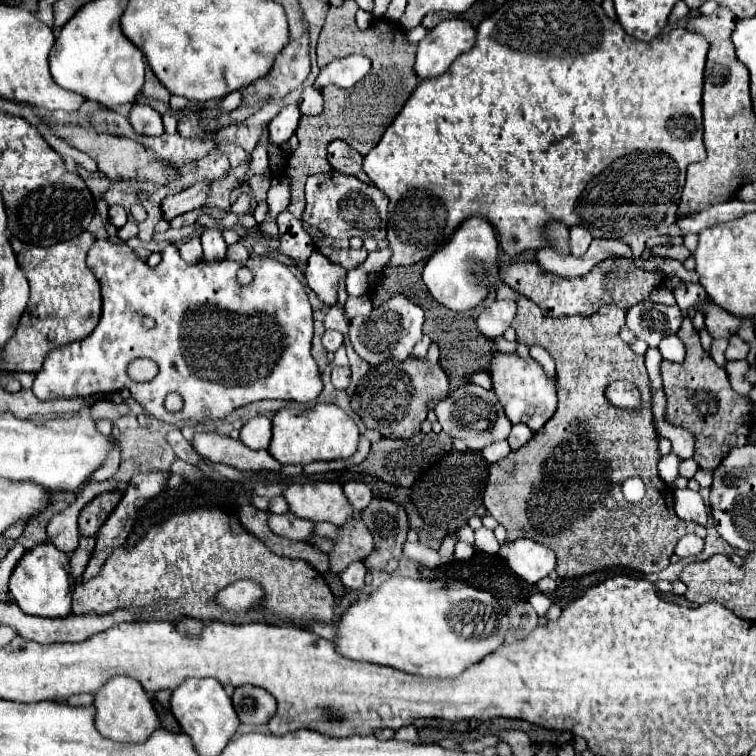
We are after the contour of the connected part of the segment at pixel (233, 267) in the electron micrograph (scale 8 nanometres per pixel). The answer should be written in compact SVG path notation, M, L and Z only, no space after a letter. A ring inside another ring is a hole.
M97 239L89 249L87 265L101 283L101 321L89 337L57 347L45 357L45 363L33 381L33 393L37 399L49 401L59 397L91 397L127 389L149 415L165 423L179 423L183 419L223 419L233 409L261 399L307 403L319 397L323 383L317 363L311 357L311 305L301 281L273 257L249 259L245 263L245 267L255 277L249 285L241 285L237 281L237 271L243 267L241 263L231 259L217 263L187 263L181 259L175 245L167 245L161 251L161 263L157 267L149 267L125 243L109 243L105 239ZM143 315L155 319L155 329L145 329L141 325ZM137 357L149 357L159 365L159 373L153 381L137 383L129 379L127 365ZM169 393L179 393L183 397L181 411L171 413L165 409L163 403Z

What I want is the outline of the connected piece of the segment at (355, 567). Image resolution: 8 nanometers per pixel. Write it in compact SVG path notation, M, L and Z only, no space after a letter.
M353 561L345 571L339 573L339 579L341 579L341 583L343 583L347 589L351 589L351 591L361 591L363 585L365 585L365 583L363 583L365 573L367 573L365 565L363 565L361 561Z

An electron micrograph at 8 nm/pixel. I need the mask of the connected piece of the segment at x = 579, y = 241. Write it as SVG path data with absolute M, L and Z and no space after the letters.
M571 227L571 233L569 233L571 255L575 255L575 257L585 255L585 251L591 245L591 241L593 241L593 237L591 237L591 233L585 227Z

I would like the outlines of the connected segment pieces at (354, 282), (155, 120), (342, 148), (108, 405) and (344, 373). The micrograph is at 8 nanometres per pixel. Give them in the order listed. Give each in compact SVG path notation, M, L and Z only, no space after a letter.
M361 267L347 271L347 293L349 295L365 295L369 291L369 273Z
M135 103L131 113L129 113L129 123L131 127L135 129L135 133L139 135L161 135L165 129L163 129L163 123L161 123L161 115L149 107L149 105L141 105L141 103Z
M333 141L329 145L329 163L333 165L333 169L345 175L353 175L363 183L371 183L371 179L363 173L361 159L363 157L357 151L353 151L345 141Z
M95 401L93 407L91 407L91 413L93 413L93 419L119 419L123 415L129 413L129 407L127 403L113 403L113 401Z
M333 367L333 371L331 371L331 383L337 389L347 389L349 381L351 381L351 369L349 367Z

